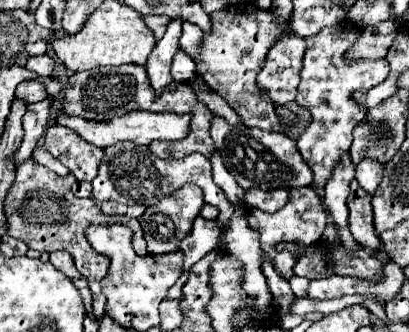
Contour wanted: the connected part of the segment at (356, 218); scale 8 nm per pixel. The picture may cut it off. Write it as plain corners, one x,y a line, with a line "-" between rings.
357,182
351,184
351,192
347,198
349,206
349,228
359,246
375,252
381,246
381,240
373,228
373,210
371,210
371,194
361,190

